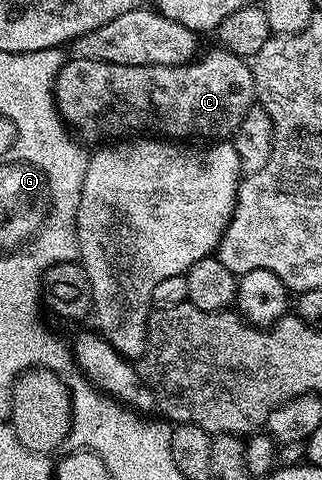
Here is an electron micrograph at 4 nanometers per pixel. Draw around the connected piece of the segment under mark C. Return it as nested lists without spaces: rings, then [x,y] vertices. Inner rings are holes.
[[[217,49],[199,53],[193,62],[183,66],[121,66],[71,57],[54,78],[54,104],[67,127],[87,143],[106,144],[143,132],[166,140],[229,139],[236,128],[240,128],[240,120],[244,120],[250,107],[255,105],[254,72],[247,59],[236,56],[231,50]]]

